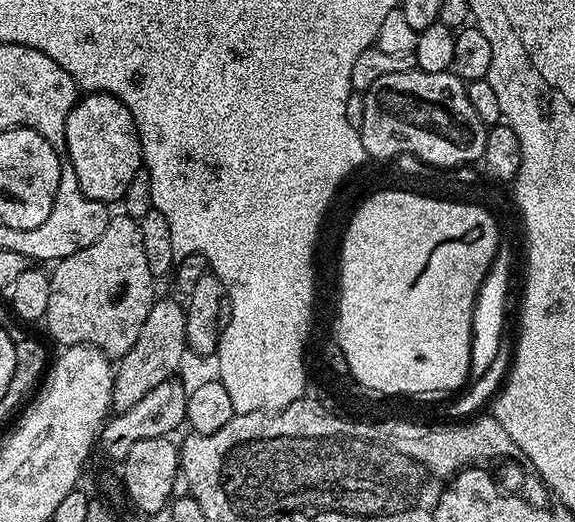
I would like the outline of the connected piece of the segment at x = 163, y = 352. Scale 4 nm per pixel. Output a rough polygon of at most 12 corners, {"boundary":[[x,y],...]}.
{"boundary":[[157,299],[119,359],[112,407],[129,412],[186,357],[185,305]]}

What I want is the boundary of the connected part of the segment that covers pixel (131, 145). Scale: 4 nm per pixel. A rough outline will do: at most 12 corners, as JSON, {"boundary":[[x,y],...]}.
{"boundary":[[81,95],[66,160],[90,198],[123,201],[142,172],[128,107]]}

